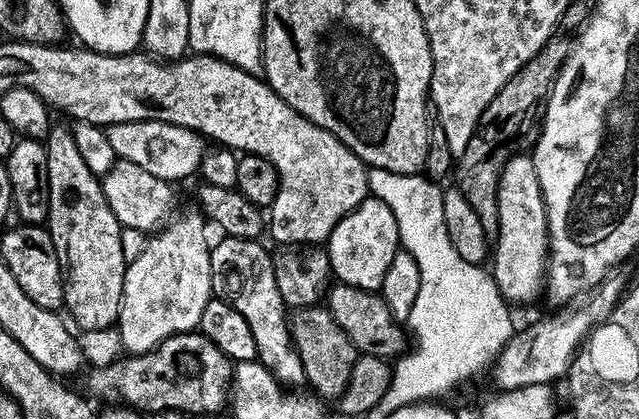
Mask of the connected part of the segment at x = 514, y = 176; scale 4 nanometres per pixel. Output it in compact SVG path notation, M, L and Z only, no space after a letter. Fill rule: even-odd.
M512 154L499 173L497 189L497 228L499 236L493 239L493 274L499 292L508 304L531 303L545 289L549 262L547 242L547 210L537 181L537 169L531 164L530 154Z

